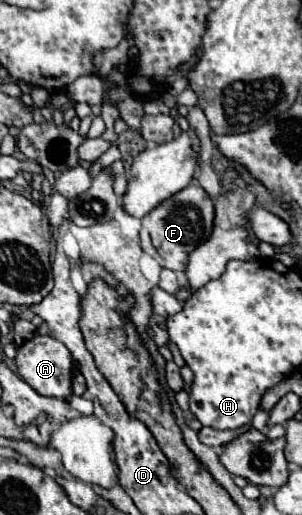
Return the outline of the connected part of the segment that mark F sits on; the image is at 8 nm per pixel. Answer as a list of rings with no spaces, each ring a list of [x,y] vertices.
[[[189,185],[169,199],[161,201],[141,219],[141,247],[157,259],[157,263],[175,273],[185,271],[189,253],[205,243],[213,231],[213,201],[201,185]]]

